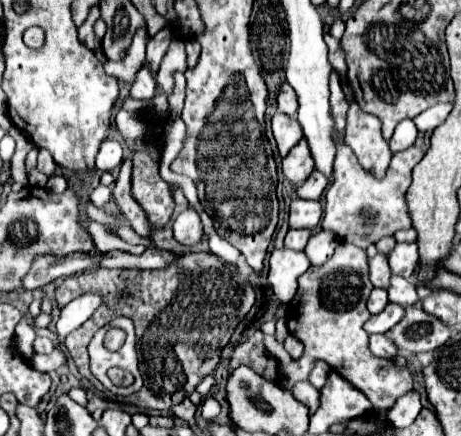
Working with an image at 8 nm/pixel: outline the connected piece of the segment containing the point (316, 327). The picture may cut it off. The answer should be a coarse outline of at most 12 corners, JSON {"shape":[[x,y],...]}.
{"shape":[[337,245],[299,277],[285,319],[305,345],[291,391],[325,361],[375,409],[413,389],[369,351],[367,255]]}

